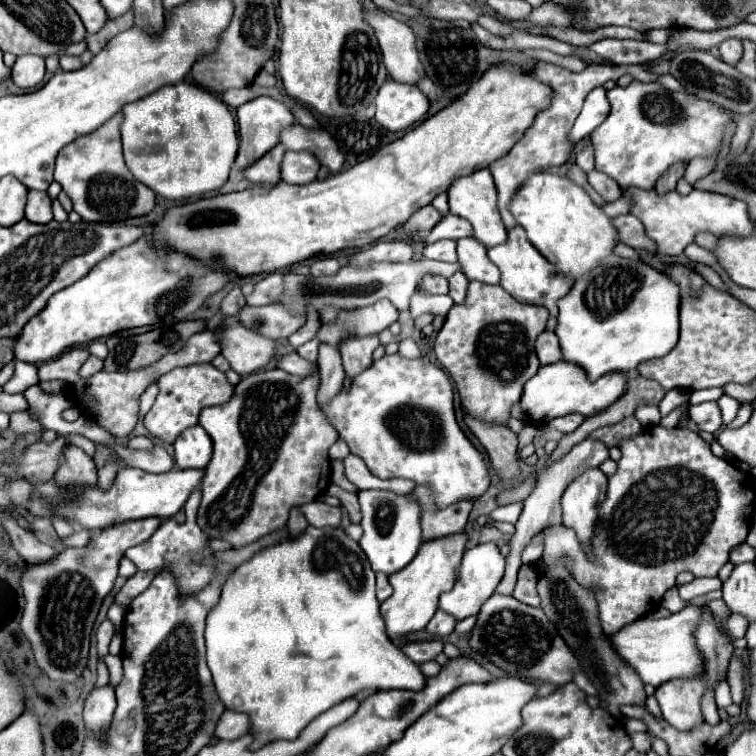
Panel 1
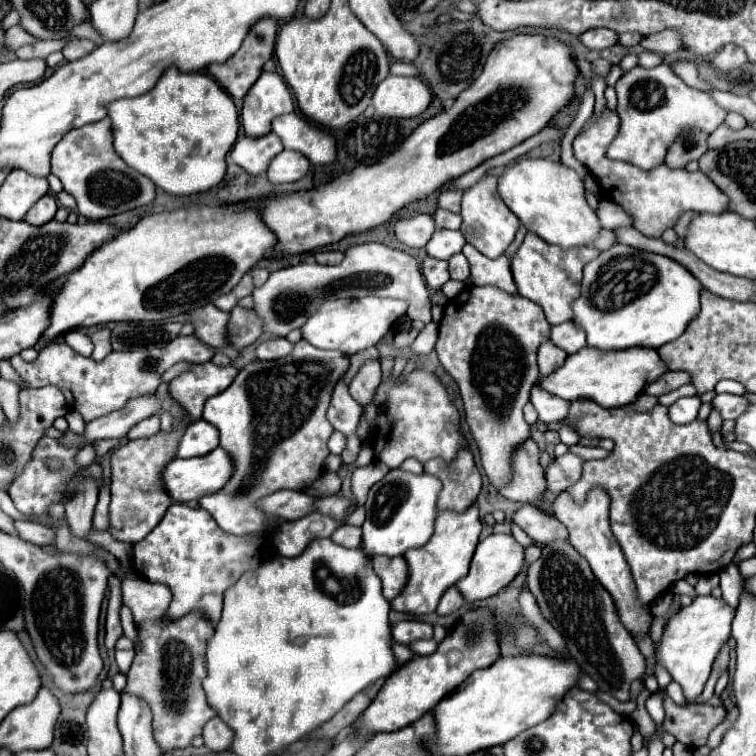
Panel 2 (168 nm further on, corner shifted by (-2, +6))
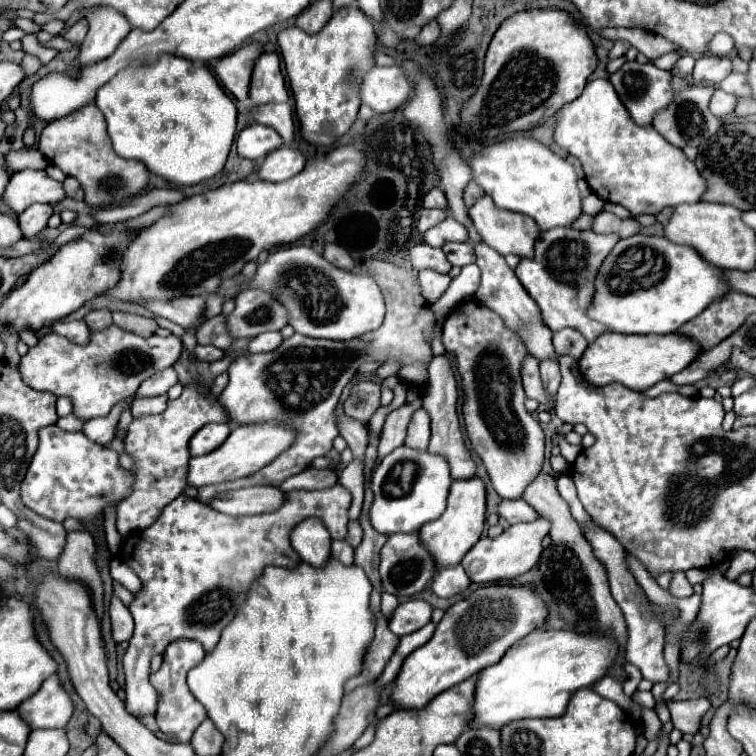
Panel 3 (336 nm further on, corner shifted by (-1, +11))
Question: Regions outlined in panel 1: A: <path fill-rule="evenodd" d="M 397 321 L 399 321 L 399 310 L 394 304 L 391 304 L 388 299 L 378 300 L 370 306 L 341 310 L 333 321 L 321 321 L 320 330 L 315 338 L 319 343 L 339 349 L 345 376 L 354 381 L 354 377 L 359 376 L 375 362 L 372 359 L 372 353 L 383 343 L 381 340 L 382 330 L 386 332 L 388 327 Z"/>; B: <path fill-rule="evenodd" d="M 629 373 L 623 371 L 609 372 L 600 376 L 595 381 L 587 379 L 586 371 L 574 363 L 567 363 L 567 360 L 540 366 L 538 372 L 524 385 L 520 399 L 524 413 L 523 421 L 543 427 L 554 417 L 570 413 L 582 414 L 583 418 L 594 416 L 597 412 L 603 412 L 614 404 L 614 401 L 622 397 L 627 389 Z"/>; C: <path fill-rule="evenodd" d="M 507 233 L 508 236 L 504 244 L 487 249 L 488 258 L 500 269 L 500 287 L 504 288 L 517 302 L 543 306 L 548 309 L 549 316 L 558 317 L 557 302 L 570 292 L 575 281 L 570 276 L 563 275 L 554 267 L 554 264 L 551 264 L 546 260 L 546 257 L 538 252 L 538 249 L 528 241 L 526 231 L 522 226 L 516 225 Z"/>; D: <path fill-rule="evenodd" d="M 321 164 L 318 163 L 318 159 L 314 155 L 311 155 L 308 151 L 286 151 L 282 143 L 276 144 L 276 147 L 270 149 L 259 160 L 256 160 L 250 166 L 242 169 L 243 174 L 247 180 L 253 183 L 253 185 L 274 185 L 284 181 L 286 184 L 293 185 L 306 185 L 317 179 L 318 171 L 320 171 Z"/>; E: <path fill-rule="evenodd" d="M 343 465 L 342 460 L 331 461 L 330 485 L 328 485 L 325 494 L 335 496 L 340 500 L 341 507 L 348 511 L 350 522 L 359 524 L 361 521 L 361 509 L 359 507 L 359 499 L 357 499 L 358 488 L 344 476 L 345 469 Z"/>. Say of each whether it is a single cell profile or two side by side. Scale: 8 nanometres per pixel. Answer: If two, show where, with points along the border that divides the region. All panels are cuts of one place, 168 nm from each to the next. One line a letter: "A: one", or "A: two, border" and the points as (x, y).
A: two, border (380, 336), (378, 334), (362, 337), (349, 336), (340, 343), (339, 348)
B: one
C: one
D: two, border (287, 151), (283, 154), (278, 165), (279, 178), (281, 180)
E: two, border (330, 483), (335, 483), (348, 491), (356, 493)

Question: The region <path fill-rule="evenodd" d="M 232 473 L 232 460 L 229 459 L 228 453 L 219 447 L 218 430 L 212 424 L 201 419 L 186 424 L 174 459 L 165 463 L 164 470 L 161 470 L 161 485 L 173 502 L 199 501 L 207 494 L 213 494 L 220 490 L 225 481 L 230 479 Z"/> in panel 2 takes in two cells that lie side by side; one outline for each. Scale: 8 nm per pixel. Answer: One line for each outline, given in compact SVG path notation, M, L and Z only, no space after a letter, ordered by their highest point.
M197 420L188 422L176 449L175 457L186 459L205 456L219 447L219 432L215 426Z
M220 447L212 450L205 456L195 458L178 458L174 457L169 463L165 463L164 470L161 470L161 485L165 493L168 493L169 499L173 502L190 502L198 500L207 494L213 494L224 486L225 481L230 479L233 473L232 460Z

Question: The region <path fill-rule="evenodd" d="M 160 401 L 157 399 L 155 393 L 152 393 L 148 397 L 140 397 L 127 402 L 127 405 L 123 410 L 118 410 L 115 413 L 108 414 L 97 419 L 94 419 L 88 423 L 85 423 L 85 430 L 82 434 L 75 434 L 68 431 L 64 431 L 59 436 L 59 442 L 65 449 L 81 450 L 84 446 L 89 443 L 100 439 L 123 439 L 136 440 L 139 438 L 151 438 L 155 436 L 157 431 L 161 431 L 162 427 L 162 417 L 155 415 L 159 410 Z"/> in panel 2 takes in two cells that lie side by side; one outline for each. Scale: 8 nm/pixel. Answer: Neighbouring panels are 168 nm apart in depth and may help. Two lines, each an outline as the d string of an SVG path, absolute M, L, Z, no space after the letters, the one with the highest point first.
M155 393L148 397L133 399L127 402L123 410L85 423L85 430L82 434L75 434L68 429L61 433L58 440L65 449L77 451L100 439L121 440L127 437L128 431L138 422L155 415L159 410L160 403Z
M158 415L149 416L144 420L141 420L128 431L126 437L127 440L136 440L139 438L151 438L155 436L157 431L161 431L162 417Z

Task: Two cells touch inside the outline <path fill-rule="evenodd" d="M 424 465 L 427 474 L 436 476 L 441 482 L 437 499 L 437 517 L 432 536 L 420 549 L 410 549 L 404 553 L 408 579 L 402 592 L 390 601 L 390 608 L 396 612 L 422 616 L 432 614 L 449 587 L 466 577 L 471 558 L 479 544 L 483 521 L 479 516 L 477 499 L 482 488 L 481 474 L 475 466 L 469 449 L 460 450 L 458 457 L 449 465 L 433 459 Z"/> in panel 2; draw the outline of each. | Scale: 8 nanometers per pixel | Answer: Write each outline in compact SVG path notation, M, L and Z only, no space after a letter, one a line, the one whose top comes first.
M469 449L460 450L458 457L449 465L439 459L423 465L423 472L436 476L441 482L436 504L437 513L465 512L477 502L476 498L482 488L481 474Z
M476 503L465 512L444 511L437 513L435 527L428 542L420 549L410 549L404 553L407 563L408 579L402 592L390 601L390 608L396 612L422 616L432 614L449 587L466 577L471 558L479 544L483 521Z

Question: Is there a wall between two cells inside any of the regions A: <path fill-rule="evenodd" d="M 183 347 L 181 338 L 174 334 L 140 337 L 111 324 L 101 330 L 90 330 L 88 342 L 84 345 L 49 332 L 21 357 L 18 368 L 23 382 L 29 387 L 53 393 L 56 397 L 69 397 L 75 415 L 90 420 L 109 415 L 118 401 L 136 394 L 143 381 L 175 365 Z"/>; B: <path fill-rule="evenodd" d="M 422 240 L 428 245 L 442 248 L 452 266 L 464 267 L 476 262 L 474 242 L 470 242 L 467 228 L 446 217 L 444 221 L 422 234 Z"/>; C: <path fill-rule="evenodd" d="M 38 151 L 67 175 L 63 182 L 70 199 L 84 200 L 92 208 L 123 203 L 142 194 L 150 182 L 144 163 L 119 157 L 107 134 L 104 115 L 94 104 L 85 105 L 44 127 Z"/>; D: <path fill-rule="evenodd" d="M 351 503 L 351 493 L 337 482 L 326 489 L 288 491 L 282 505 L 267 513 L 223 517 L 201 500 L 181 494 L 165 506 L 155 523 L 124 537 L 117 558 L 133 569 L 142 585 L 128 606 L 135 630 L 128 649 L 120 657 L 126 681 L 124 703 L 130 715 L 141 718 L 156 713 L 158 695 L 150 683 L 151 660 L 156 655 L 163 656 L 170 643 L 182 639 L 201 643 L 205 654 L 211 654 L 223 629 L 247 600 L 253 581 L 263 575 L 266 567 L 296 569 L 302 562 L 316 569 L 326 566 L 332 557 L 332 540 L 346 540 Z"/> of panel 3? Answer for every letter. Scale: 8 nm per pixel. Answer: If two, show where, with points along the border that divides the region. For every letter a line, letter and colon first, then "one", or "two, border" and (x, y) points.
A: one
B: two, border (468, 240), (446, 242), (441, 247)
C: two, border (67, 176), (78, 180), (83, 190), (84, 199)
D: two, border (332, 539), (316, 517), (308, 516), (301, 520), (290, 532), (289, 539), (302, 561)

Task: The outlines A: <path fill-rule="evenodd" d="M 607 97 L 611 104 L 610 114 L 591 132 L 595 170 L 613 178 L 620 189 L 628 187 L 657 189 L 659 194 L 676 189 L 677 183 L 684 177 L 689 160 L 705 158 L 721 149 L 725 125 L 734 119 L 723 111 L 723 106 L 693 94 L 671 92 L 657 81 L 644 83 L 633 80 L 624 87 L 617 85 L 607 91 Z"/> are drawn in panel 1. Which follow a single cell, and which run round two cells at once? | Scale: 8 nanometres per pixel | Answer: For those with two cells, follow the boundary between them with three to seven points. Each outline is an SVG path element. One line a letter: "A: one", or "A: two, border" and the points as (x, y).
A: two, border (686, 163), (674, 163), (655, 182), (655, 188)

